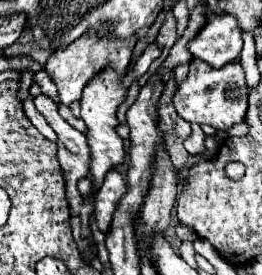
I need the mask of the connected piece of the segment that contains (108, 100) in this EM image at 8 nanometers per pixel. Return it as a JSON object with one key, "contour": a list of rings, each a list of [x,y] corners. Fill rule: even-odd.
{"contour":[[[150,44],[140,56],[138,60],[134,62],[134,68],[132,72],[128,70],[126,76],[120,76],[114,68],[104,68],[104,72],[96,74],[84,88],[82,92],[82,98],[80,98],[80,106],[82,106],[82,112],[80,112],[80,118],[84,120],[86,124],[86,140],[88,140],[88,146],[90,146],[90,176],[92,176],[92,184],[94,188],[98,190],[102,186],[102,180],[106,178],[106,172],[114,170],[118,164],[124,162],[124,156],[126,156],[126,150],[124,150],[124,140],[118,136],[116,132],[116,126],[118,126],[118,118],[116,118],[116,112],[118,112],[118,106],[126,100],[126,94],[128,94],[128,88],[130,84],[140,78],[142,74],[148,72],[150,64],[162,54],[162,48],[156,46],[156,44]]]}

